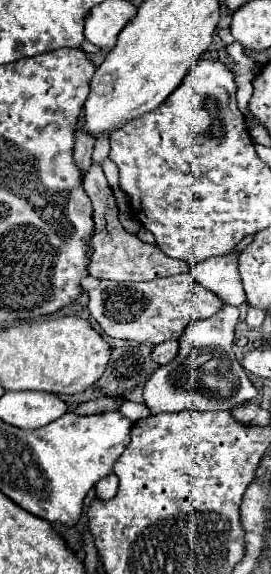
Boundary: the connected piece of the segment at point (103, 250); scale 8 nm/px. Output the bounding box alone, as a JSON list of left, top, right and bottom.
[84,162,192,282]

